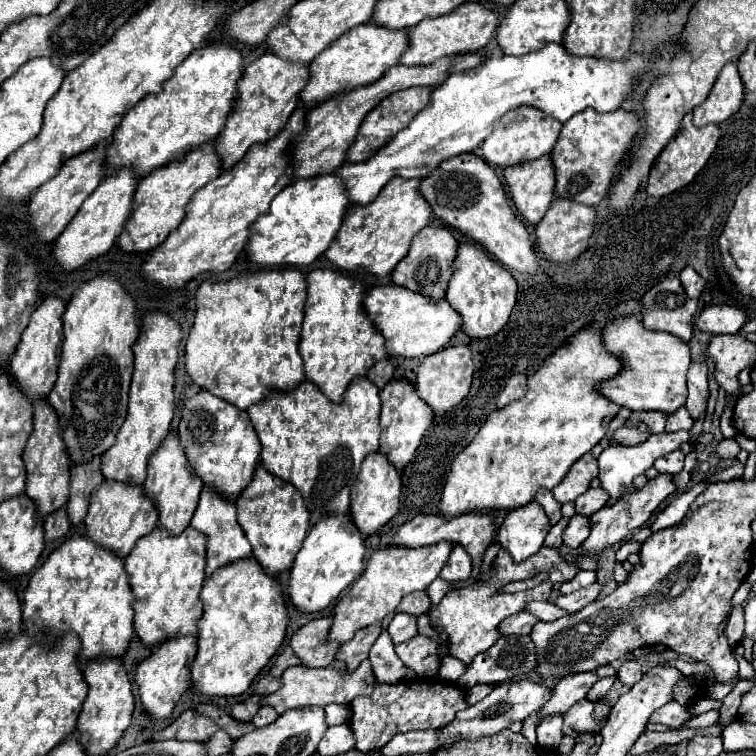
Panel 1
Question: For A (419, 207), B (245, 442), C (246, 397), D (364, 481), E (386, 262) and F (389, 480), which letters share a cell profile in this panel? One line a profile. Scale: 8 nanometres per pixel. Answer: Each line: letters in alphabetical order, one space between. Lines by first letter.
A E
B
C
D F

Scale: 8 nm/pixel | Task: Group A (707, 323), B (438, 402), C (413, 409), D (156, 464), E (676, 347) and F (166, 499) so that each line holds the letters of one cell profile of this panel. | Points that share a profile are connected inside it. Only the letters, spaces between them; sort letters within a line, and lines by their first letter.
A
B
C
D F
E

